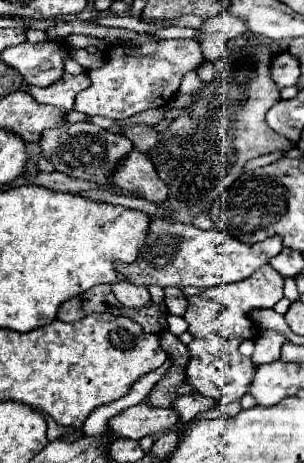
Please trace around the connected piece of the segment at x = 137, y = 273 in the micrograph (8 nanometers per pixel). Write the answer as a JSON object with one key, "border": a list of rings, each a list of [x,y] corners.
{"border":[[[159,218],[151,220],[149,236],[139,258],[133,264],[117,262],[117,270],[133,284],[143,286],[201,286],[213,288],[227,282],[241,282],[247,280],[255,270],[263,264],[269,264],[273,256],[283,250],[283,238],[271,236],[257,244],[243,244],[221,230],[199,230],[193,224],[179,224],[179,222],[165,222]]]}

